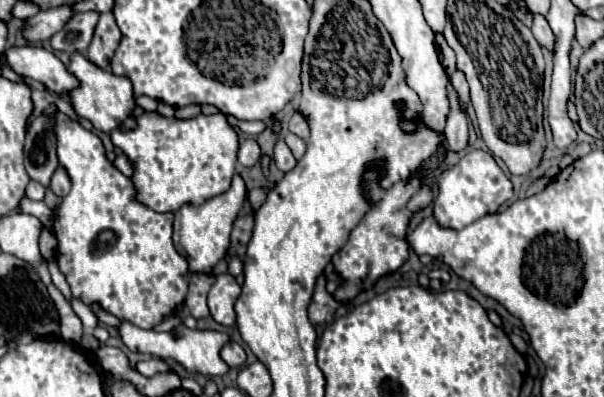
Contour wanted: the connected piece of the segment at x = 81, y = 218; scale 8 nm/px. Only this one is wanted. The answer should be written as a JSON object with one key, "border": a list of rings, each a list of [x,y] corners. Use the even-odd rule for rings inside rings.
{"border":[[[56,111],[54,113],[56,153],[60,167],[66,169],[72,189],[54,211],[54,235],[58,239],[56,261],[64,273],[72,295],[86,305],[98,301],[116,317],[124,317],[142,329],[150,329],[164,321],[184,301],[188,291],[188,263],[178,255],[172,243],[172,213],[156,213],[146,205],[140,205],[132,189],[132,181],[122,175],[104,153],[102,141],[78,121]]]}

